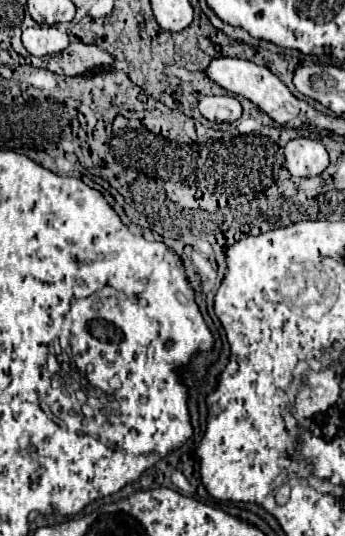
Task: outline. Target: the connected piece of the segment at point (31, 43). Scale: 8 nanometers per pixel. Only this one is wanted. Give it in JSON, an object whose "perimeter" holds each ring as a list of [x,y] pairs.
{"perimeter":[[[34,26],[22,32],[22,44],[32,56],[46,56],[46,54],[62,52],[70,44],[70,38],[60,28]]]}

